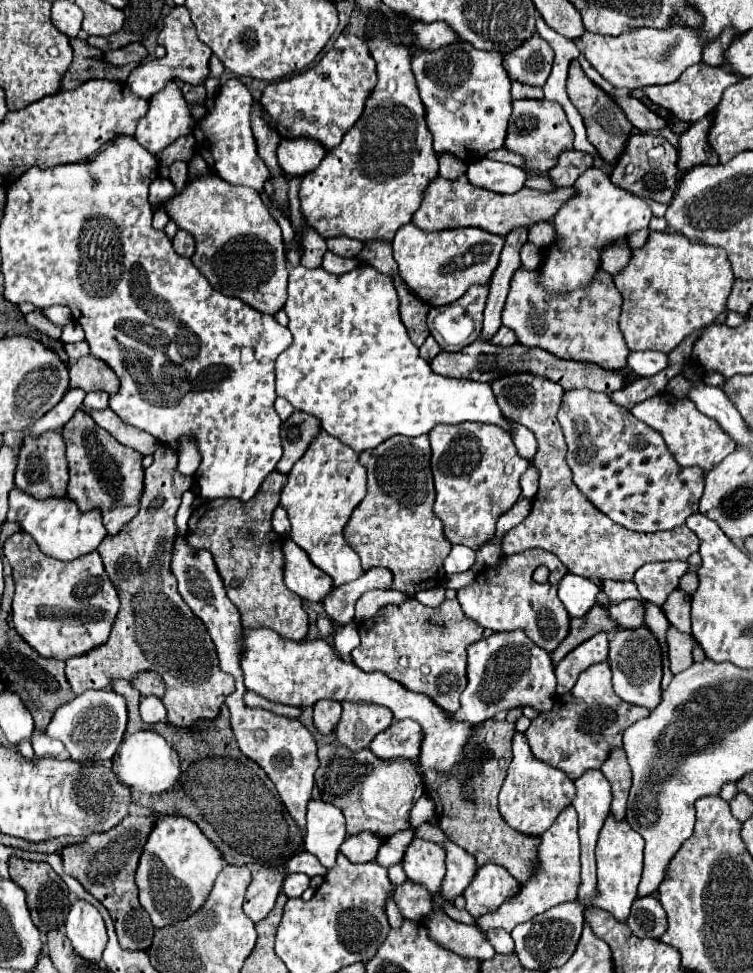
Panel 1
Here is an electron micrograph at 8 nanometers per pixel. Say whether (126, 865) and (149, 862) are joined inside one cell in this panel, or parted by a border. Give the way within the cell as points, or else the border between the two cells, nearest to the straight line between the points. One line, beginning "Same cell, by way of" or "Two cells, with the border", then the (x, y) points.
Two cells, with the border (155, 928), (152, 925), (150, 916), (140, 905), (139, 889), (135, 882), (135, 874), (143, 848), (146, 846), (148, 837), (156, 824), (156, 815)

